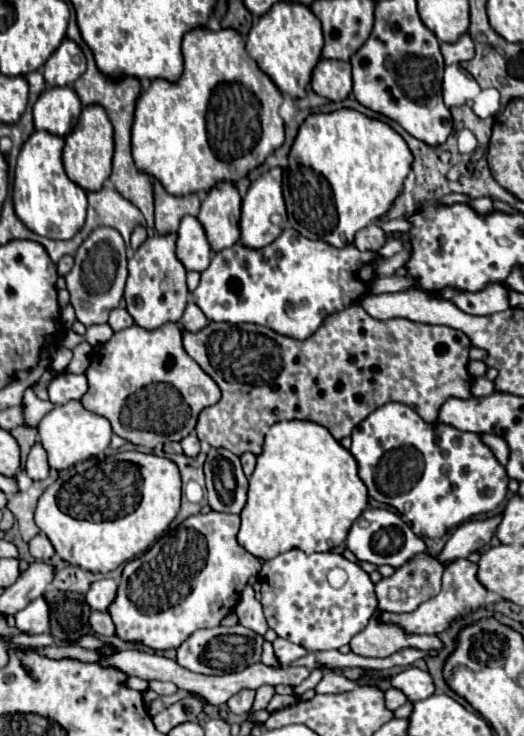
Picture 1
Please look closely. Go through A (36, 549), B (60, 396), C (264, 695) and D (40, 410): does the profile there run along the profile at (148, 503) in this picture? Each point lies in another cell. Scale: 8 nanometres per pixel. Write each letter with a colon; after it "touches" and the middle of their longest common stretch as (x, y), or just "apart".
A: touches (49, 541)
B: apart
C: apart
D: apart

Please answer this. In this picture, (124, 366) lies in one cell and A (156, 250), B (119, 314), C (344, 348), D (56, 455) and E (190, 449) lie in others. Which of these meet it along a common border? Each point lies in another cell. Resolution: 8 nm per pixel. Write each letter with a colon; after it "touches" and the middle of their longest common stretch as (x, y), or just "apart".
A: touches (156, 328)
B: touches (124, 328)
C: touches (206, 373)
D: touches (97, 415)
E: touches (186, 436)

